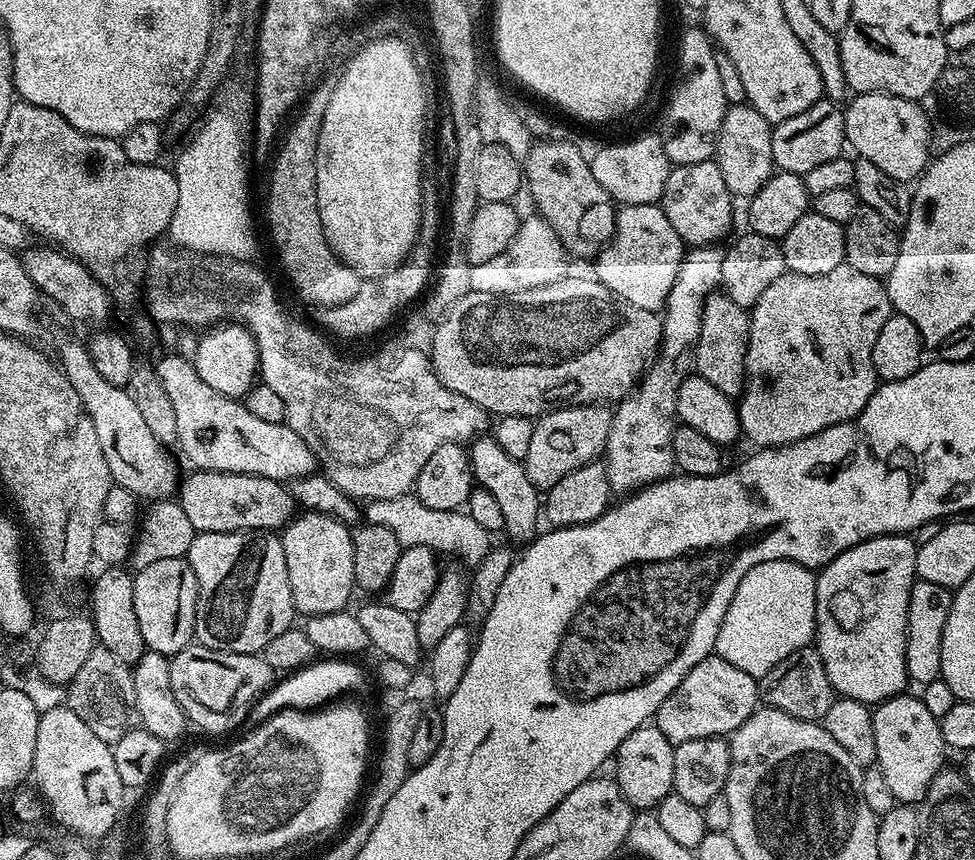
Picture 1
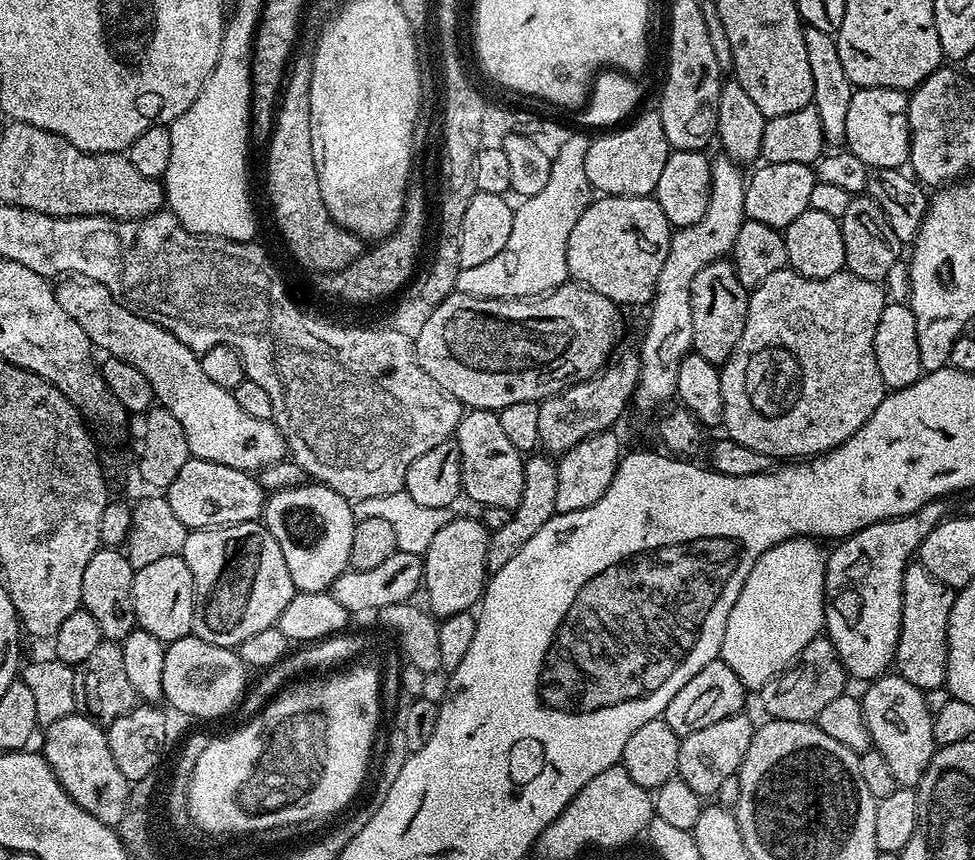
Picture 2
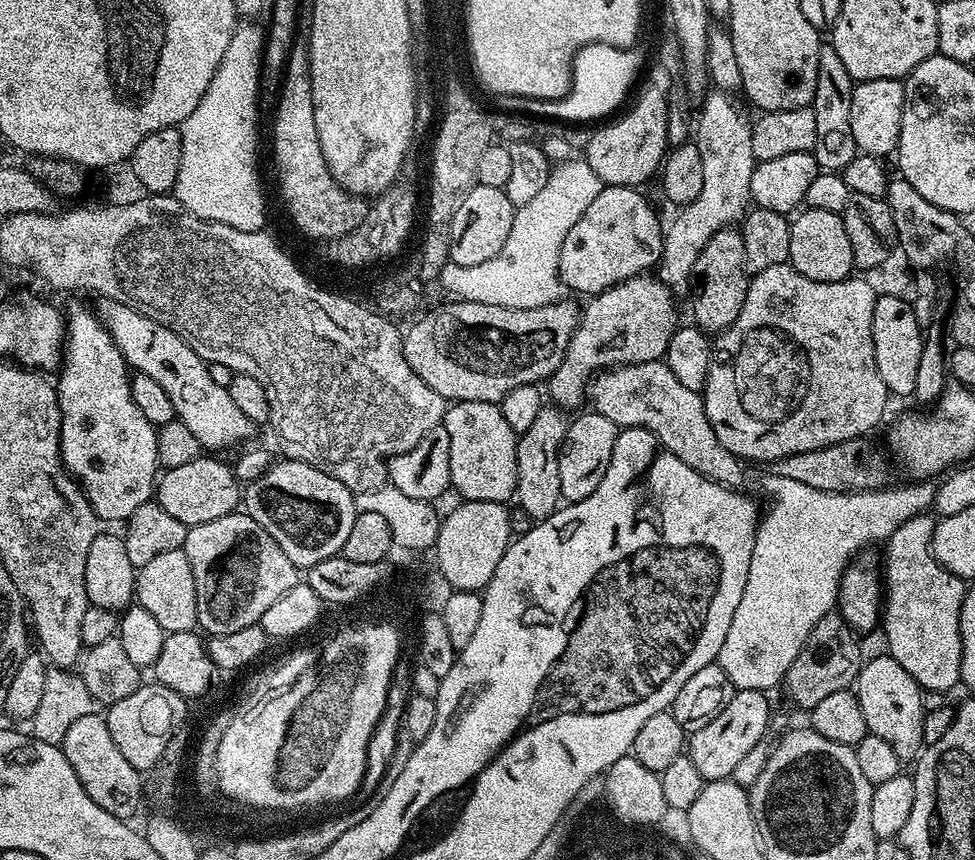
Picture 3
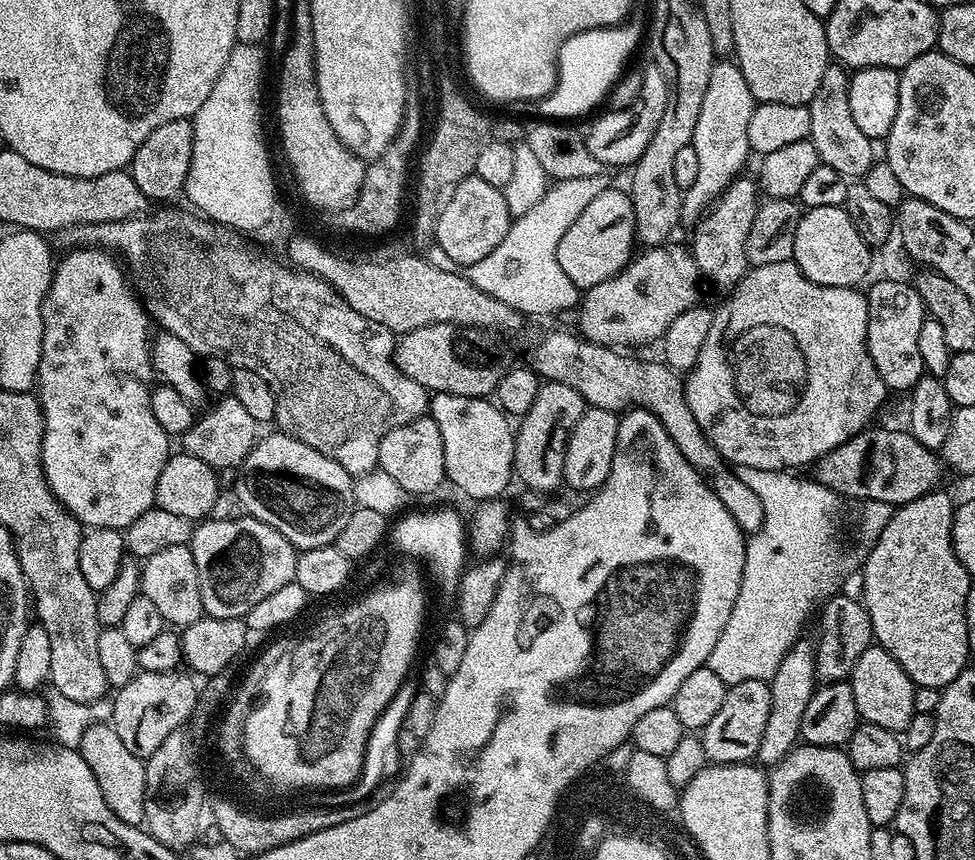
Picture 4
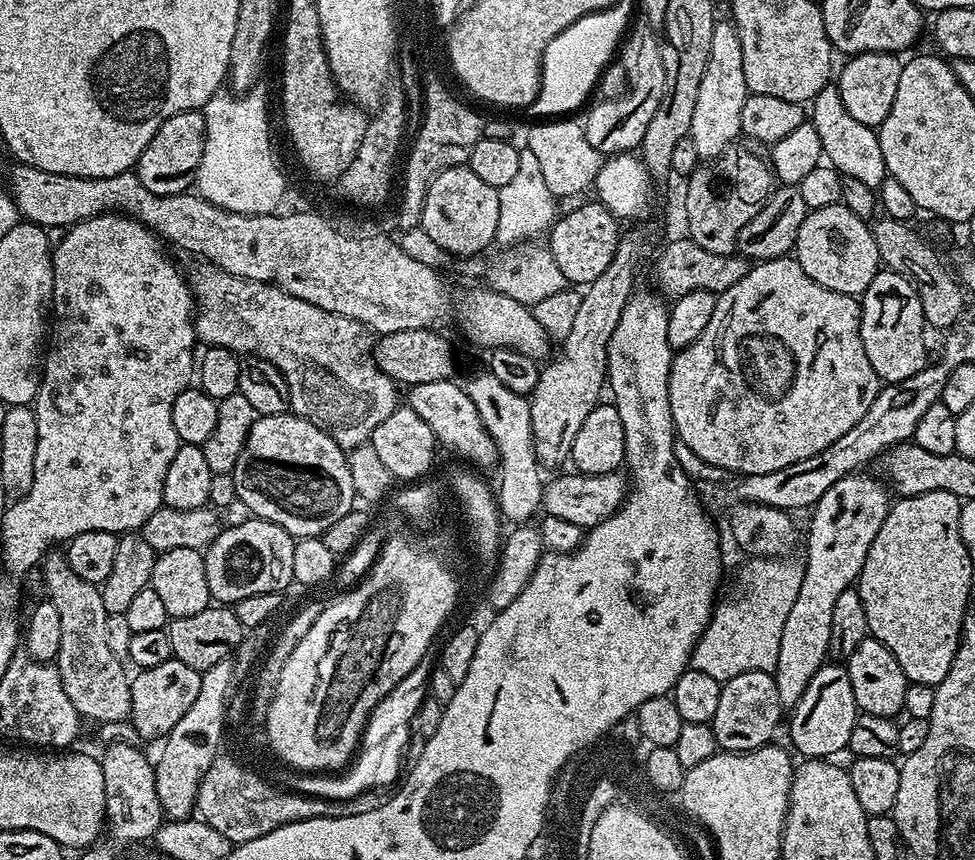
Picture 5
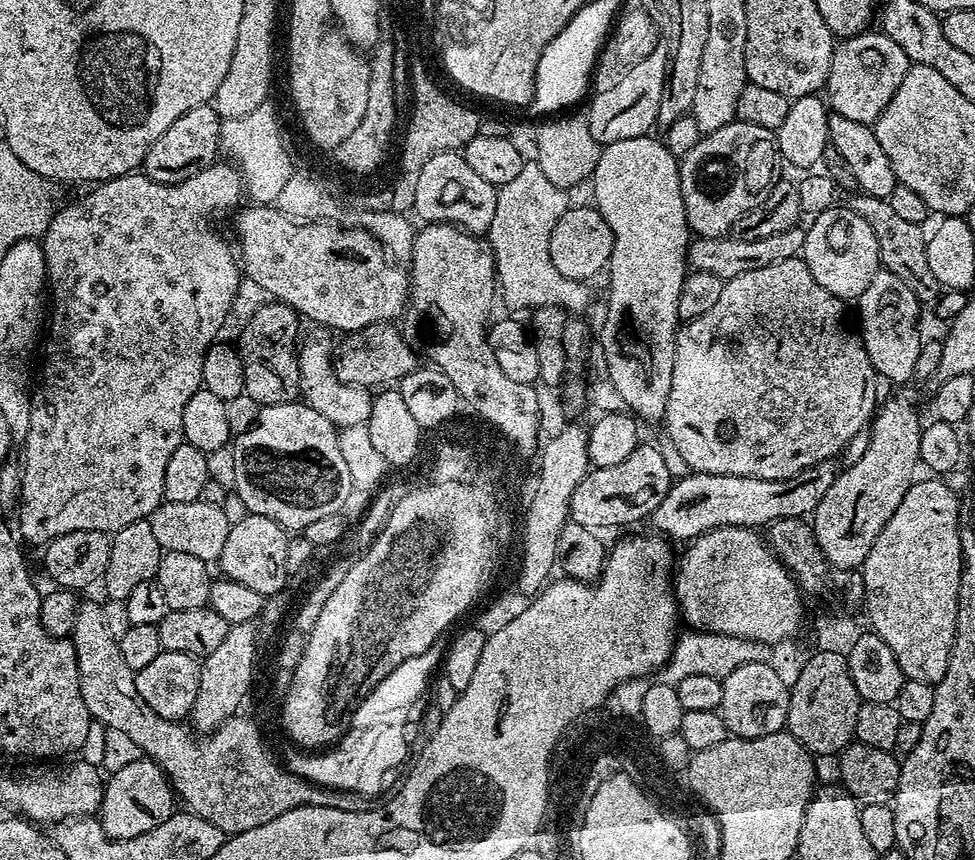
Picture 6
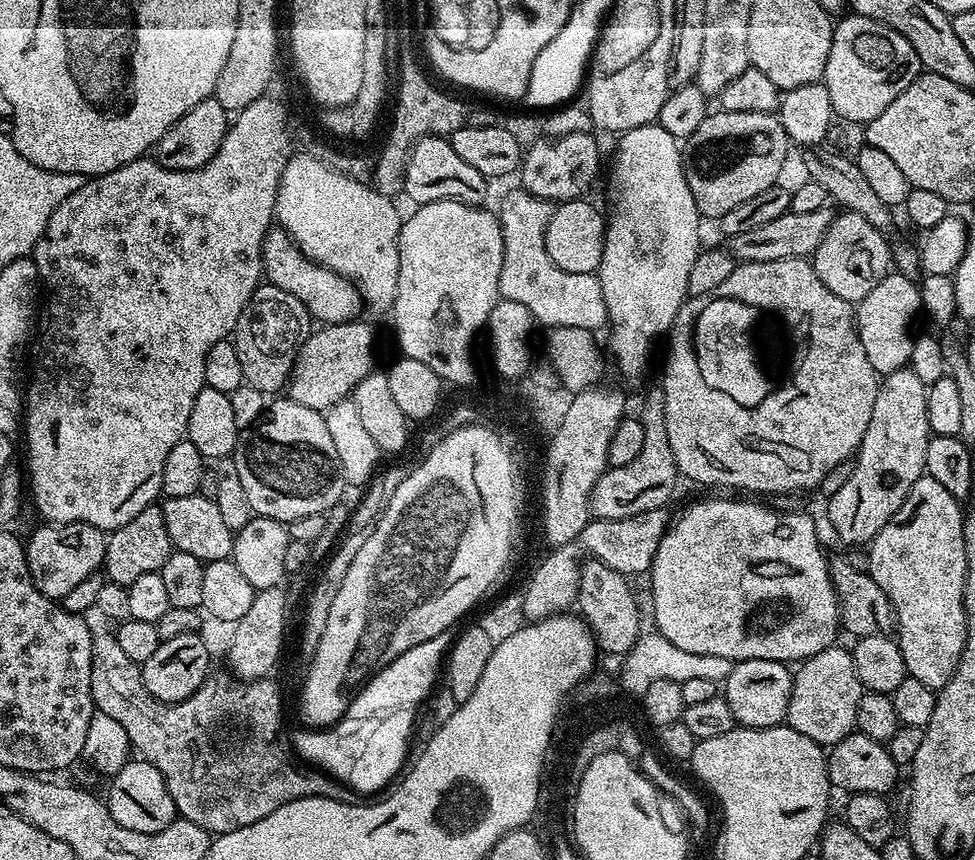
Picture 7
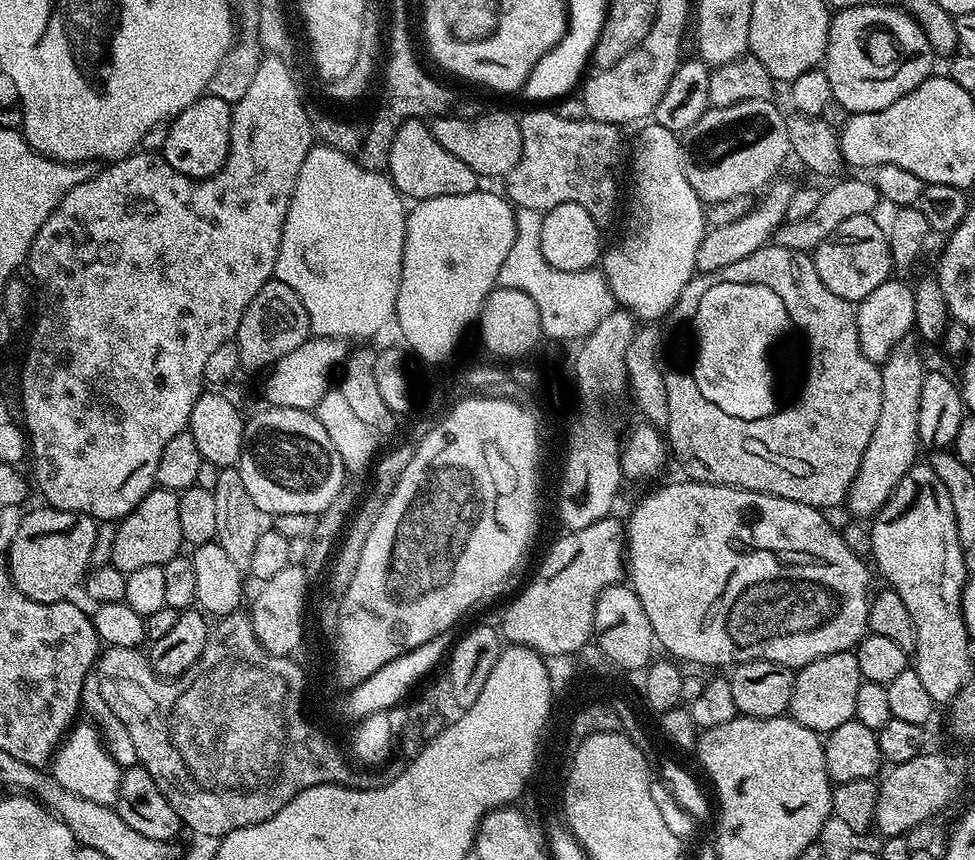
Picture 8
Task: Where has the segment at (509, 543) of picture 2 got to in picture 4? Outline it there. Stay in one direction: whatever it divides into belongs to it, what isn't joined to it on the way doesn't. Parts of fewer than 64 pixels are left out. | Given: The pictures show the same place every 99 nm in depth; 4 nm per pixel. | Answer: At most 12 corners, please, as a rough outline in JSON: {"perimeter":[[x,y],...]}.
{"perimeter":[[541,383],[519,417],[512,470],[529,493],[564,484],[578,390]]}

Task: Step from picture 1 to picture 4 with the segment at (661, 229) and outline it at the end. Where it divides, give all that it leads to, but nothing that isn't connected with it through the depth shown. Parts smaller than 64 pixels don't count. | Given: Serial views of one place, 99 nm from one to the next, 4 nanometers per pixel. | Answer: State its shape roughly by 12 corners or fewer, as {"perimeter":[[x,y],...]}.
{"perimeter":[[616,186],[578,214],[558,266],[587,290],[637,248],[632,197]]}

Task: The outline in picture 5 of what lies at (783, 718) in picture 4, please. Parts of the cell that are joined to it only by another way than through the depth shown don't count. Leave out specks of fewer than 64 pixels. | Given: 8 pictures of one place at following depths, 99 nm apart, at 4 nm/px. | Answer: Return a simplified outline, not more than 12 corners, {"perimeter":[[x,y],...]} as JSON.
{"perimeter":[[843,476],[811,509],[802,586],[778,642],[790,710],[830,656],[834,602],[890,507]]}

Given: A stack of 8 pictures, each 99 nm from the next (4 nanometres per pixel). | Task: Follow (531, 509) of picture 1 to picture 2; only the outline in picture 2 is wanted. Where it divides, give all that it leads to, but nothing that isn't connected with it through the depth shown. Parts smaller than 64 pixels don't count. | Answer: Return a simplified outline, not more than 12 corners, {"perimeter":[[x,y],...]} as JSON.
{"perimeter":[[465,411],[454,443],[465,497],[522,502],[525,457],[496,412]]}

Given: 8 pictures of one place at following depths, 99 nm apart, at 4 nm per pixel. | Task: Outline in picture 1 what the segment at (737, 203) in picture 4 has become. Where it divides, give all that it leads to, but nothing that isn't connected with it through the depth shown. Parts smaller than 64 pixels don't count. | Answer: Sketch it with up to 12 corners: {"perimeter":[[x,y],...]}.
{"perimeter":[[723,290],[704,299],[694,372],[744,391],[749,319]]}

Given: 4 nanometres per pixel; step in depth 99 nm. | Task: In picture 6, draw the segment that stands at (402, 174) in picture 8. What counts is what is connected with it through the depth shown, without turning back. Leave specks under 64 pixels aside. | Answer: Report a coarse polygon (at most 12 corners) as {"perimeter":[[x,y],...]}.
{"perimeter":[[459,151],[422,168],[413,209],[473,234],[494,222],[497,185]]}

